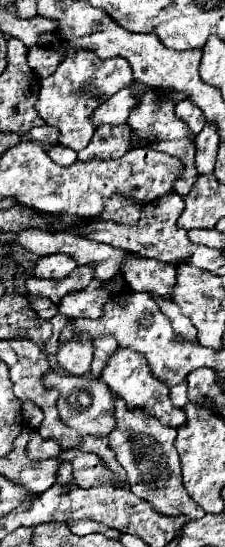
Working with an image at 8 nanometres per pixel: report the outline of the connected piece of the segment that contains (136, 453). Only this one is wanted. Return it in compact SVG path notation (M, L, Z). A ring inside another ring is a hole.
M114 394L116 402L116 428L108 434L108 442L112 452L116 454L116 460L128 474L128 488L138 496L144 498L156 512L168 514L168 516L180 516L184 514L188 520L198 520L206 512L192 502L188 492L182 486L182 466L178 452L174 448L176 440L176 428L168 428L156 418L150 418L142 410L128 410L122 398Z

